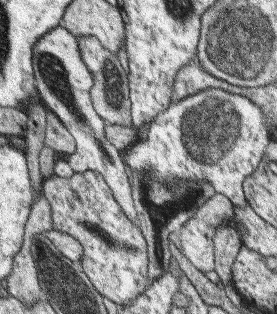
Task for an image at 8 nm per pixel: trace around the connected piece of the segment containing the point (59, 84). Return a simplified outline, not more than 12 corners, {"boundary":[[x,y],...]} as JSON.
{"boundary":[[61,25],[38,39],[39,99],[76,138],[78,173],[101,173],[140,225],[122,151],[90,92],[79,36]]}

